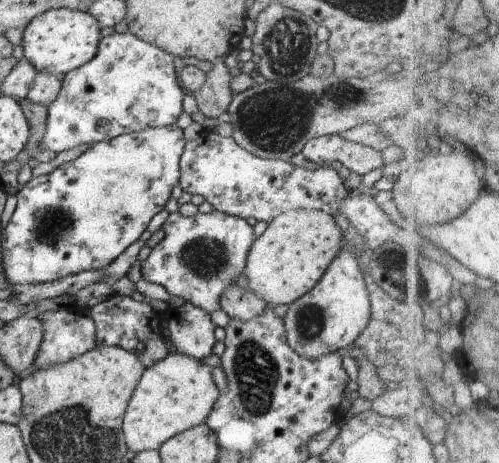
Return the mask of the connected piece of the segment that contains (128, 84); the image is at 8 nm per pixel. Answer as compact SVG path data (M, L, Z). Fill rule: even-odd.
M130 32L102 37L96 57L61 78L59 96L47 106L40 148L59 153L82 144L92 146L145 129L176 125L186 92L177 80L174 58Z

